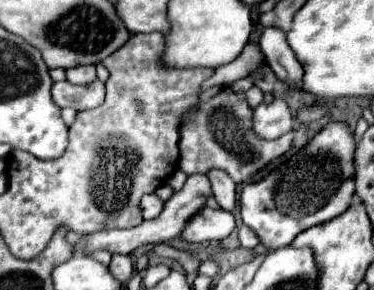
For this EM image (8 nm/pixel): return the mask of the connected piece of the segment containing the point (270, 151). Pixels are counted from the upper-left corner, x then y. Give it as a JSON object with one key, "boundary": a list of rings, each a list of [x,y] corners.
{"boundary":[[[223,89],[207,103],[201,103],[195,119],[181,127],[179,169],[187,175],[207,173],[207,169],[225,169],[235,183],[249,181],[267,163],[283,155],[293,141],[293,131],[275,141],[259,139],[251,129],[251,115],[253,109],[249,107],[245,93],[233,93],[231,89]]]}

